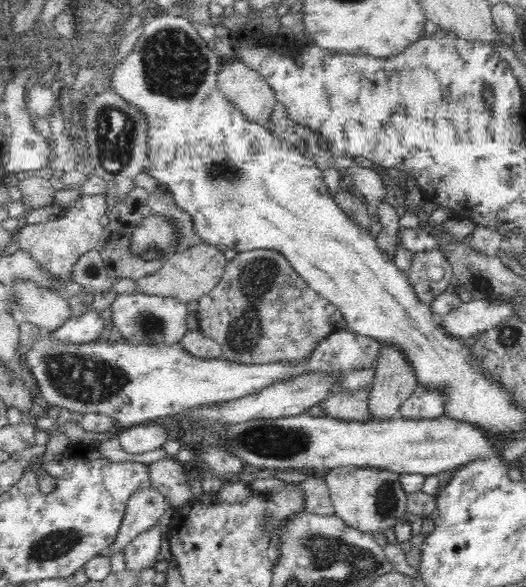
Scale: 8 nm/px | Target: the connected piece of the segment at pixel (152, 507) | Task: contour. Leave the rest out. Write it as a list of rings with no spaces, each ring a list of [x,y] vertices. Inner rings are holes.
[[[156,487],[138,489],[127,501],[121,526],[114,543],[104,549],[108,558],[118,551],[124,552],[125,545],[139,533],[154,527],[168,508],[165,496]]]

